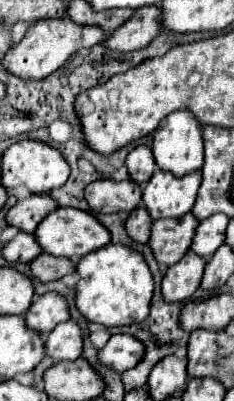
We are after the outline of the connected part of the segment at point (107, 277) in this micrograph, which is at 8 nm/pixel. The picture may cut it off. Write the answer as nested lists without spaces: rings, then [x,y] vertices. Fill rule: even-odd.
[[[105,245],[85,255],[75,271],[79,281],[75,285],[75,307],[93,323],[105,327],[123,327],[141,323],[149,315],[149,303],[153,297],[153,277],[143,257],[125,245]]]

